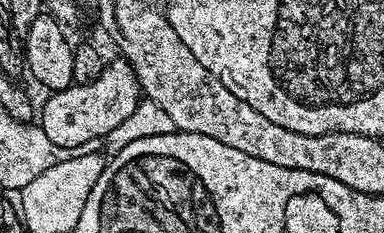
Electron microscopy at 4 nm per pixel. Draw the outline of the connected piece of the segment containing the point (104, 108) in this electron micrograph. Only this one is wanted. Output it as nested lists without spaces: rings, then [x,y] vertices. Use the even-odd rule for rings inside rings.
[[[114,57],[106,62],[103,73],[95,81],[74,83],[67,89],[52,92],[48,98],[39,107],[39,126],[43,133],[47,133],[47,137],[51,137],[55,145],[81,149],[89,145],[84,143],[89,143],[92,139],[100,140],[135,112],[139,102],[139,88],[129,62]]]

